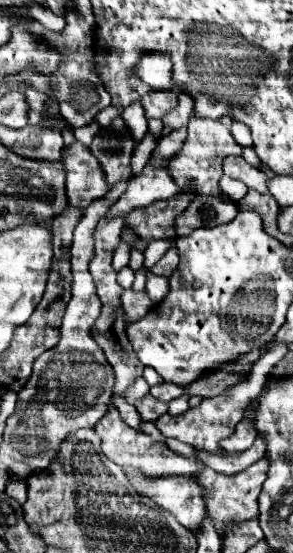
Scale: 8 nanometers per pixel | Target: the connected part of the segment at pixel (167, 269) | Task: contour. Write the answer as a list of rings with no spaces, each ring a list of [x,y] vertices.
[[[173,246],[153,268],[151,268],[151,272],[153,274],[157,274],[157,276],[171,276],[173,274],[173,270],[177,268],[177,264],[179,264],[179,256],[177,256],[177,248]]]

